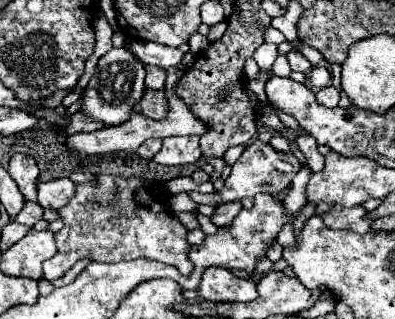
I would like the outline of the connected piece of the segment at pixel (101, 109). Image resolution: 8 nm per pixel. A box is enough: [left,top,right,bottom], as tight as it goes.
[80,48,146,126]

